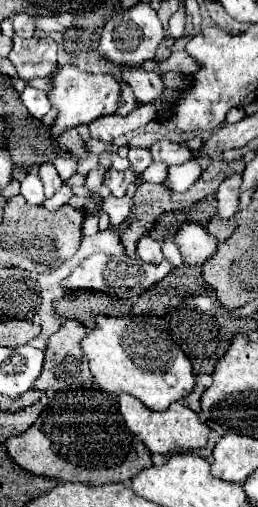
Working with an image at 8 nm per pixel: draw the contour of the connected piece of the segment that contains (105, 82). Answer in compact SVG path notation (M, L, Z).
M58 65L56 71L50 75L50 85L52 85L52 89L46 91L46 95L48 95L52 109L58 111L58 115L52 123L52 129L50 129L52 139L56 139L58 135L62 135L68 129L88 125L98 117L116 113L116 105L118 105L118 97L120 97L118 95L120 85L118 85L114 75L108 75L108 73L94 75L94 73L80 71L74 65Z

